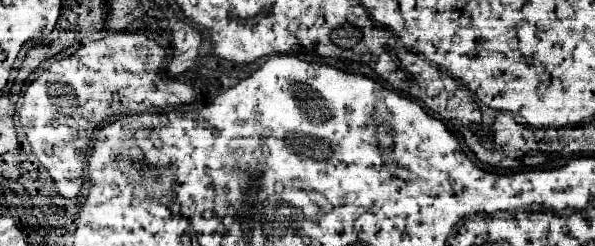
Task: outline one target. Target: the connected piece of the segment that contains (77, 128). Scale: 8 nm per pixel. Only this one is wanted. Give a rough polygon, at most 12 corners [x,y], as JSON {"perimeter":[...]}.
{"perimeter":[[111,34],[31,82],[17,126],[59,196],[95,130],[195,98],[165,50]]}

